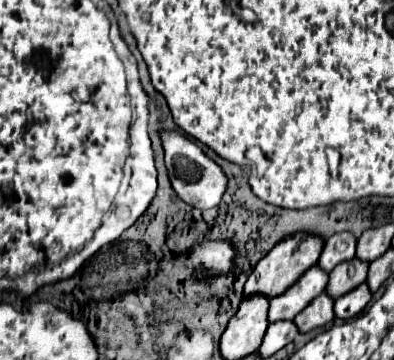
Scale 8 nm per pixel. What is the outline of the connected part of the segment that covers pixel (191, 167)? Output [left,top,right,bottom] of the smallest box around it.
[159,131,227,211]

